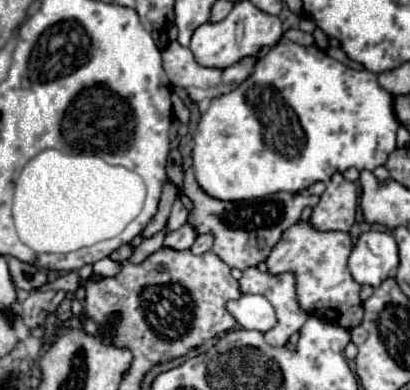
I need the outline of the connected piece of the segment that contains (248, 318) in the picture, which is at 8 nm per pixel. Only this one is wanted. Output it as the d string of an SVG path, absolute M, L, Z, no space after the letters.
M242 295L240 299L226 303L226 309L244 329L266 333L274 327L274 307L264 295Z

